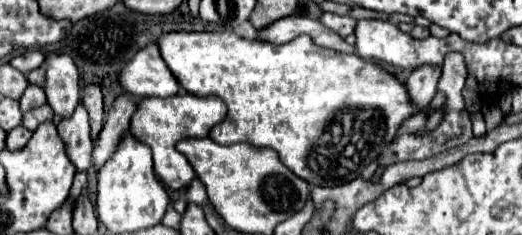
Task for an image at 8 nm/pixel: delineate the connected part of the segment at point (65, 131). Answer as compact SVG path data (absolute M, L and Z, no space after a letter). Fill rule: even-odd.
M83 106L75 110L75 114L67 120L61 120L59 126L59 136L65 142L65 152L67 158L75 164L77 172L85 172L91 166L91 150L93 150L93 140L91 140L91 130L89 130L89 118Z

